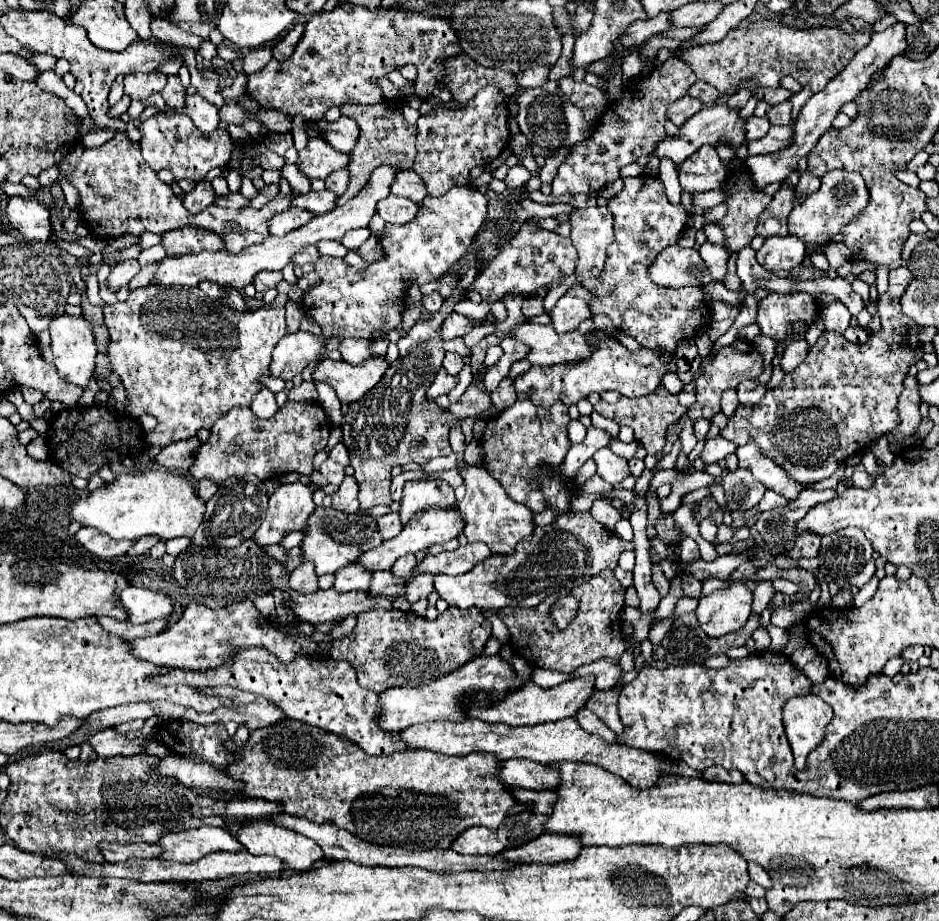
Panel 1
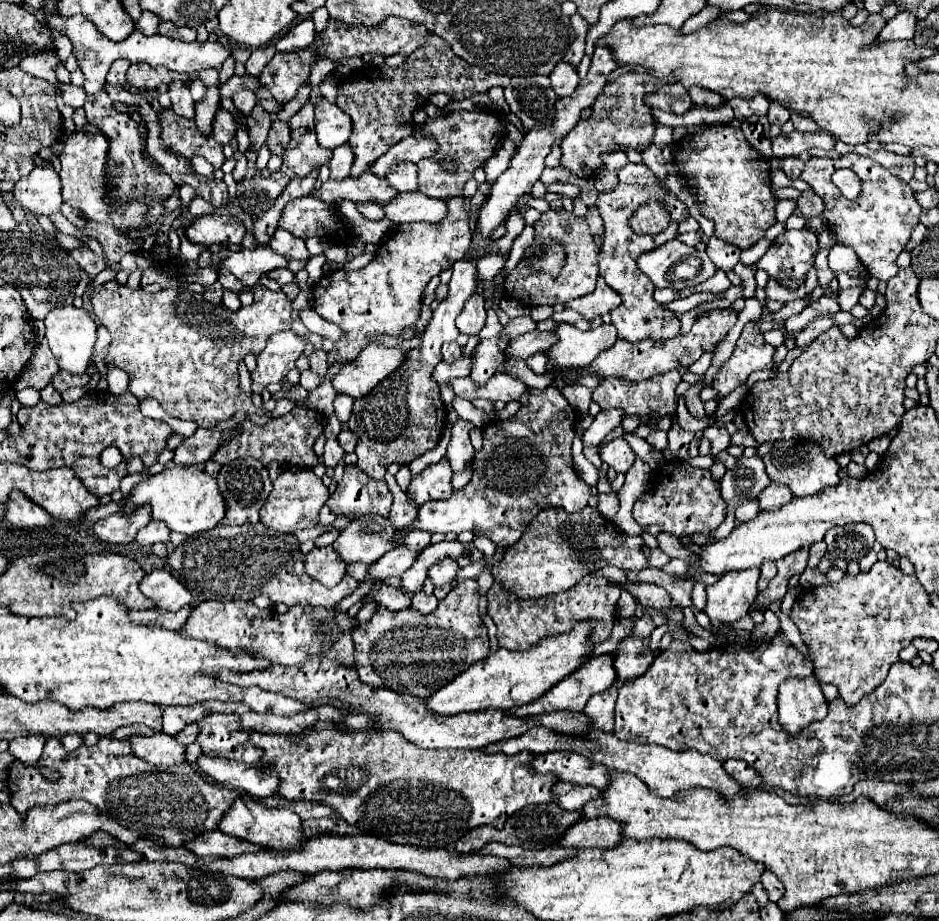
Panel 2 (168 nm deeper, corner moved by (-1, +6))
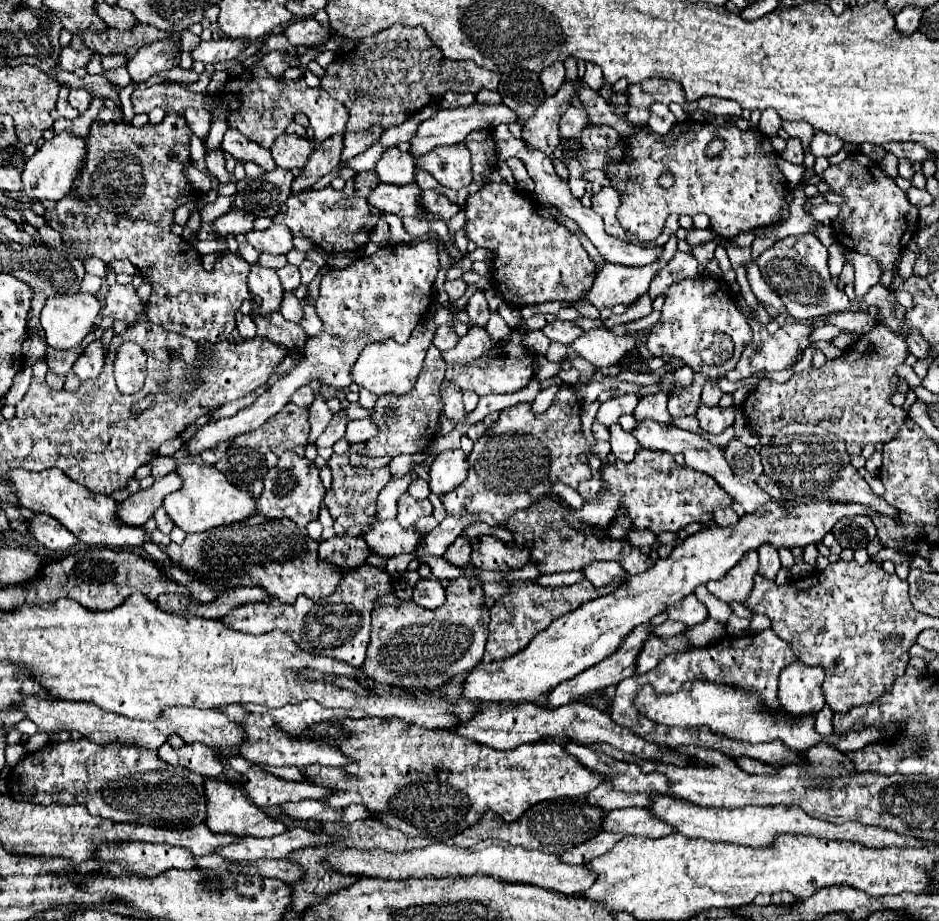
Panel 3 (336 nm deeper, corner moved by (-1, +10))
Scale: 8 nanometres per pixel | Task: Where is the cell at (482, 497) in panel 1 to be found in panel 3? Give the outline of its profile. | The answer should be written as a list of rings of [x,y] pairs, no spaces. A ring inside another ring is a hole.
[[[450,382],[450,384],[444,384],[440,388],[440,392],[442,392],[442,400],[444,400],[444,414],[450,420],[454,420],[454,426],[458,426],[464,420],[464,416],[466,416],[460,390]]]

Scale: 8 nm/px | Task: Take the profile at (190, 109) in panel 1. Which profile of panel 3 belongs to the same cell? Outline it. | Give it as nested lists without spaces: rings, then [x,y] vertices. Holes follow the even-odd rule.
[[[230,128],[226,130],[224,140],[222,140],[222,150],[228,152],[228,154],[232,154],[236,160],[242,160],[242,162],[252,160],[252,162],[260,164],[266,172],[270,172],[270,170],[276,168],[270,150],[262,148],[262,146],[258,146],[254,142],[250,142],[244,134],[238,134],[238,130],[230,130]]]

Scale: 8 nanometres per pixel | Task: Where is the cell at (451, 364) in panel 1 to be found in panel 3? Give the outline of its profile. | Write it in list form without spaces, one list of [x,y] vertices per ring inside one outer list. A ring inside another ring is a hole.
[[[442,324],[436,334],[434,334],[434,344],[438,346],[438,350],[452,350],[458,344],[458,334],[454,330],[450,330],[450,326]]]

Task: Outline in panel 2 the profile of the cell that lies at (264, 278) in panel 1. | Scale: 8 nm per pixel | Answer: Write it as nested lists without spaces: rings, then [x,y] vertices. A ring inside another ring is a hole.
[[[278,268],[278,270],[270,270],[270,274],[266,274],[268,278],[276,280],[278,284],[290,284],[294,280],[294,274],[288,268]]]

